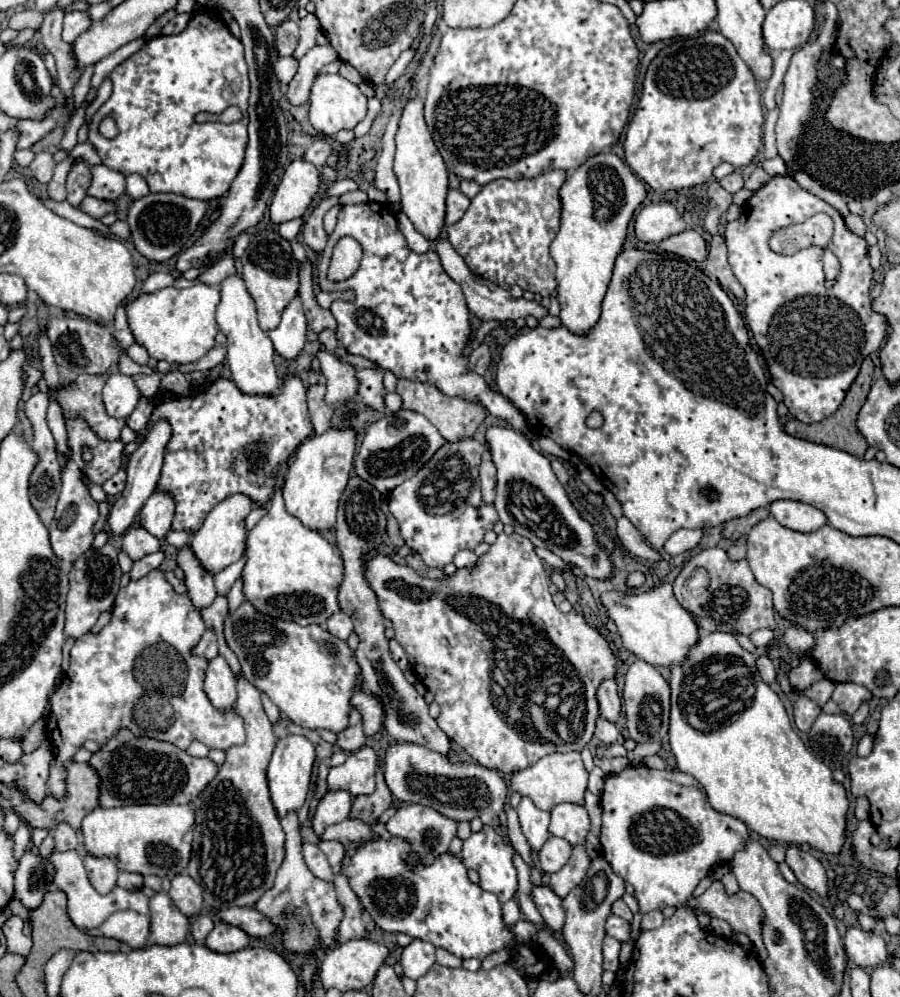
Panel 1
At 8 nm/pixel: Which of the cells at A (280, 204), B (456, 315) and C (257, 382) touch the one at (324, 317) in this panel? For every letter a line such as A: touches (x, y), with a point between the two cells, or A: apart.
A: apart
B: touches (334, 318)
C: apart

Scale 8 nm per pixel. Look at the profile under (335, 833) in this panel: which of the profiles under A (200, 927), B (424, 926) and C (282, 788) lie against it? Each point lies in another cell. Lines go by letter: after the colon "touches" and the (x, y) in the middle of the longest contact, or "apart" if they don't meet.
A: apart
B: touches (361, 845)
C: apart

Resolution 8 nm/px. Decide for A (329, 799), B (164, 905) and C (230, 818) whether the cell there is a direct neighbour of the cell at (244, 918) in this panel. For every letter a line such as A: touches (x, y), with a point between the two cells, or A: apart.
A: apart
B: apart
C: touches (232, 906)

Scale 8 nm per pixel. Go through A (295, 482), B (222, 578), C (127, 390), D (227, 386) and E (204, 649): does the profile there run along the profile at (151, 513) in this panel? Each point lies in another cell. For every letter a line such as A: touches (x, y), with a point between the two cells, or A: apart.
A: apart
B: apart
C: apart
D: touches (173, 502)
E: apart

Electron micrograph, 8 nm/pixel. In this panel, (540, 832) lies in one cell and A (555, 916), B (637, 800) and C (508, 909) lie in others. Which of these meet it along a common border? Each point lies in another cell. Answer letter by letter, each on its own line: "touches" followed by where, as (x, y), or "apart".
A: apart
B: apart
C: apart

